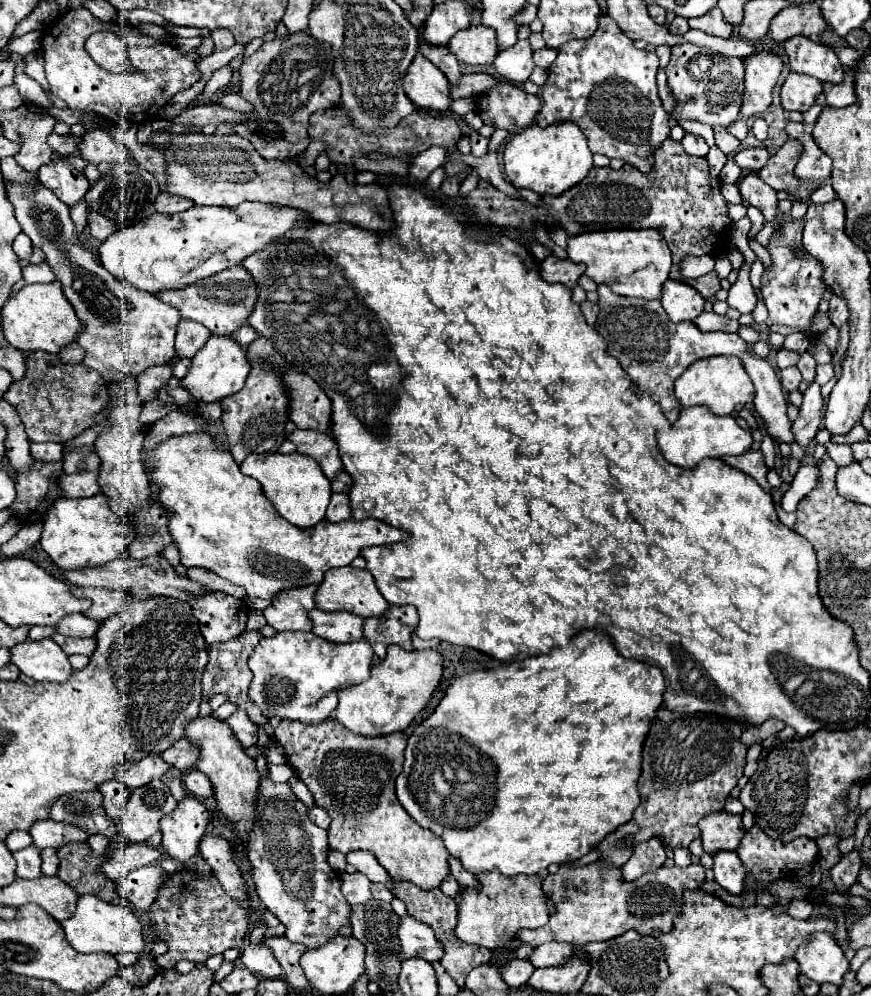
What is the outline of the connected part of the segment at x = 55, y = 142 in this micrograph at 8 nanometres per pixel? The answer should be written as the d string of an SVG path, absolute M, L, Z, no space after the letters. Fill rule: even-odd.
M52 133L52 137L48 137L48 145L52 145L52 149L62 155L62 157L72 157L78 155L78 145L74 143L72 135L56 135Z

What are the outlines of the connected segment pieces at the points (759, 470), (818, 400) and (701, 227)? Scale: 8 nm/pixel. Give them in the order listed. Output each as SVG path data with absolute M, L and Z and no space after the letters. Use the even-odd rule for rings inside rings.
M748 451L748 453L740 455L740 457L726 457L724 461L726 461L730 467L734 467L734 469L738 469L738 471L744 471L746 475L754 477L762 489L770 491L770 483L768 483L768 479L766 479L766 475L768 475L770 469L768 469L766 463L764 463L762 451Z
M812 383L804 391L798 419L792 423L792 435L804 449L810 445L810 441L818 433L818 427L822 425L822 417L824 417L822 407L824 407L824 399L820 395L820 385Z
M670 137L654 149L654 167L648 173L642 173L628 163L622 169L594 167L584 181L570 187L566 193L558 197L542 195L540 205L508 197L492 183L480 181L478 187L468 193L466 205L476 215L480 225L502 229L536 231L536 227L542 225L552 231L556 225L562 227L568 237L608 229L658 229L672 251L670 279L686 281L704 299L710 299L720 291L720 279L714 271L698 279L684 279L680 263L684 257L714 253L714 245L722 241L724 227L728 223L726 201L720 187L718 191L712 191L708 161L704 157L686 155L682 145Z

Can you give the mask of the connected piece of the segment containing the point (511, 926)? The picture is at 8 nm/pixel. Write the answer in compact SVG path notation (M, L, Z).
M480 873L482 891L464 889L462 901L458 905L458 925L456 935L466 943L484 945L490 951L502 949L506 951L508 943L514 943L520 929L536 929L548 923L550 913L544 903L542 879L538 875L520 875L520 877L504 877L500 873Z

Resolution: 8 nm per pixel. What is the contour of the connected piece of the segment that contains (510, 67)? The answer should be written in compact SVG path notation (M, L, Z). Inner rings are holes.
M518 41L516 45L500 51L494 59L494 67L500 73L500 77L514 81L514 83L524 83L534 69L530 43Z

